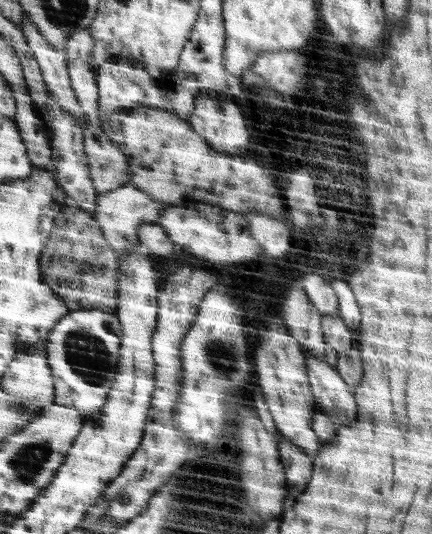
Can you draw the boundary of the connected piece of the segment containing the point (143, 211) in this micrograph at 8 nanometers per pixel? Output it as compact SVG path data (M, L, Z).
M133 183L123 185L120 189L113 190L107 194L98 195L96 202L96 217L99 225L102 226L106 239L117 251L118 255L126 257L129 246L139 245L139 228L144 223L155 223L160 220L162 212L169 206L177 205L153 199L149 193L142 191Z

